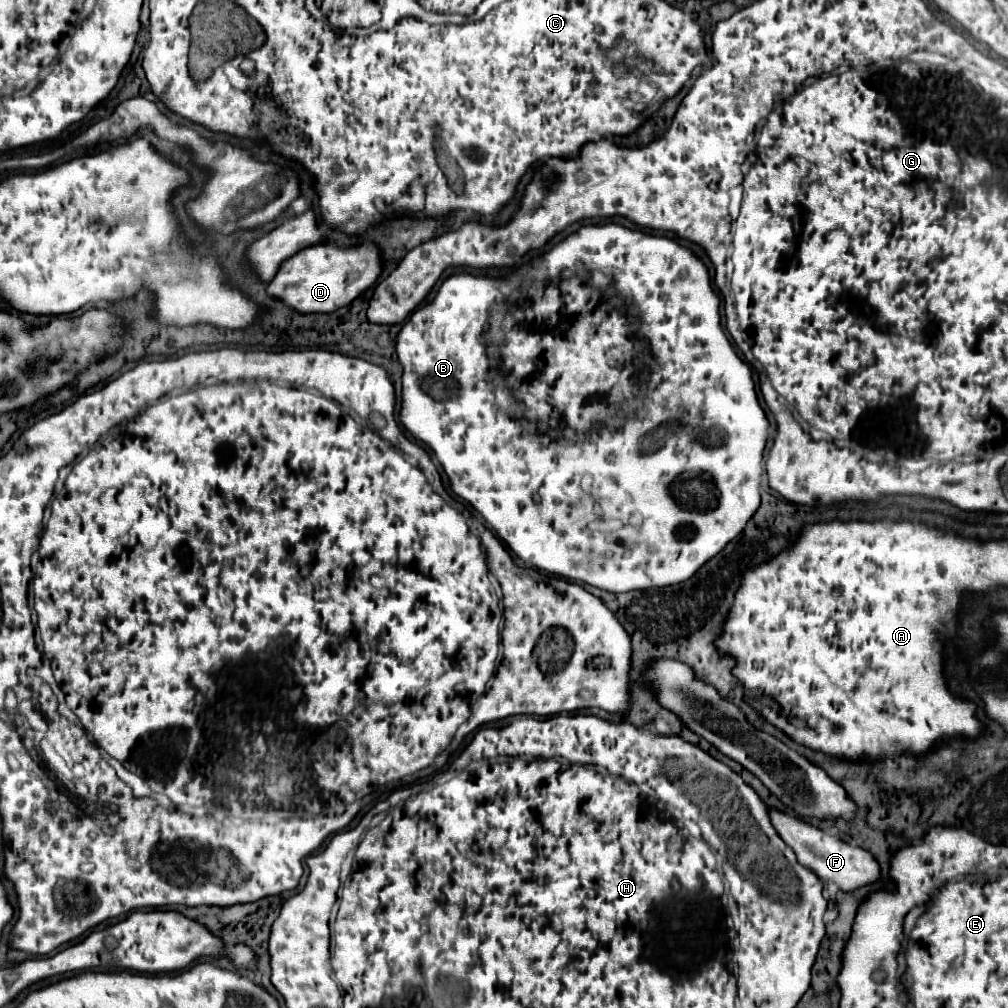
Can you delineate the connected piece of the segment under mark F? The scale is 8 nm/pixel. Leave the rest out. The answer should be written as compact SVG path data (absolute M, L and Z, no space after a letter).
M770 811L770 817L772 817L772 825L776 827L776 831L784 839L784 843L796 853L800 865L814 871L822 883L834 883L834 885L838 885L840 891L852 893L860 887L874 885L880 881L880 877L882 877L880 865L866 849L852 847L846 841L842 841L834 835L828 835L816 827L810 827L808 823L796 819L796 817L782 815L778 811Z

